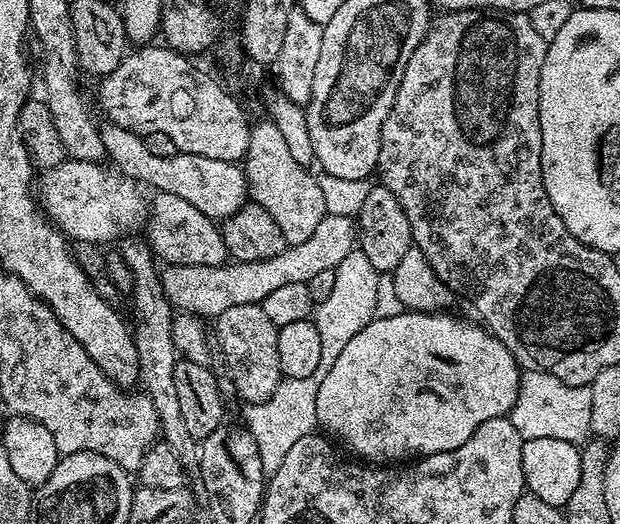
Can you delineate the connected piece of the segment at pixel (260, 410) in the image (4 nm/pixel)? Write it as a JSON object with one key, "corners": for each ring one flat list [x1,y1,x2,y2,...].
{"corners":[[359,250,346,254,346,258,335,269,334,291,314,312,318,335,322,338,322,362,318,362,318,370,314,370,310,378,281,379,280,385,268,401,243,405,242,424,258,442,258,454,262,458,265,473,276,472,278,466,282,466,282,458,286,458,286,453,294,447,294,442,317,431,316,407,318,386,322,386,322,378,326,378,330,366,334,366,334,358,338,358,338,354,346,350,350,338,354,338,354,334,361,332,375,317,375,302,378,299,381,273,376,272,369,259]]}

